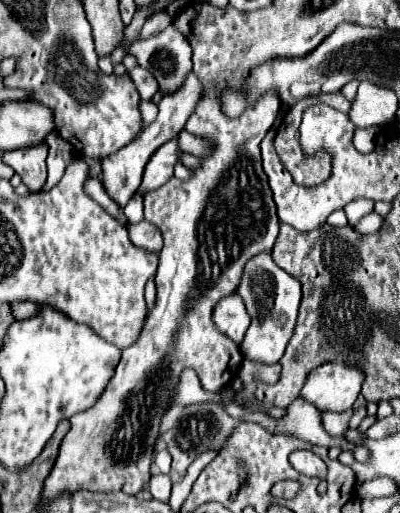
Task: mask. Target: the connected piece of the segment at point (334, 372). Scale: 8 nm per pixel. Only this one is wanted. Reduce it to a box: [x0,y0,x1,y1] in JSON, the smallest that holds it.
[299,362,363,412]

